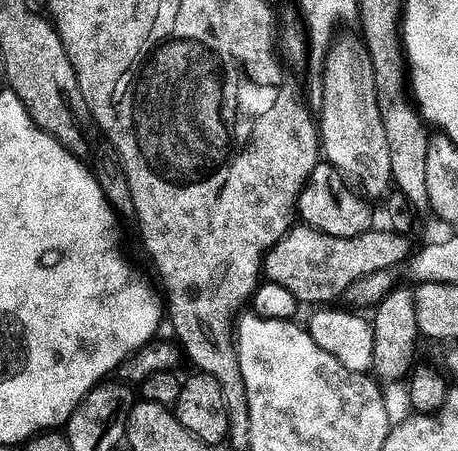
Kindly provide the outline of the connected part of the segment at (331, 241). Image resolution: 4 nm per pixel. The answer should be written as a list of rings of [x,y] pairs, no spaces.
[[[296,225],[292,227],[290,233],[272,251],[267,252],[267,258],[263,261],[263,275],[266,282],[284,286],[290,293],[293,293],[293,297],[300,304],[334,304],[331,302],[334,299],[343,299],[355,283],[388,266],[389,261],[387,261],[386,253],[379,251],[379,235],[377,231],[372,229],[366,231],[364,235],[346,239],[345,237],[329,237],[325,233],[314,231],[306,225]]]

